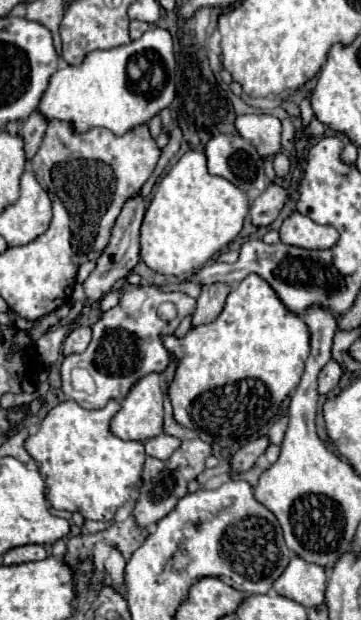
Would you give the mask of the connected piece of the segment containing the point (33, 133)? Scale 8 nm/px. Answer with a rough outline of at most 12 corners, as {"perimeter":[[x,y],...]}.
{"perimeter":[[36,111],[24,121],[20,137],[26,161],[36,155],[46,119]]}

